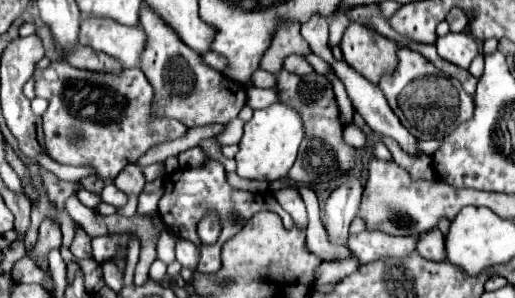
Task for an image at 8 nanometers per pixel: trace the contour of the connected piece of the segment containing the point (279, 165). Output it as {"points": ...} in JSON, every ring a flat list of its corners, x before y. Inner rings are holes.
{"points":[[274,102,262,110,254,110,254,116,244,124,244,136,240,140,240,152,236,154,236,174,252,180,278,180,286,178,286,172,298,156,298,148,304,140,304,122,296,108]]}

